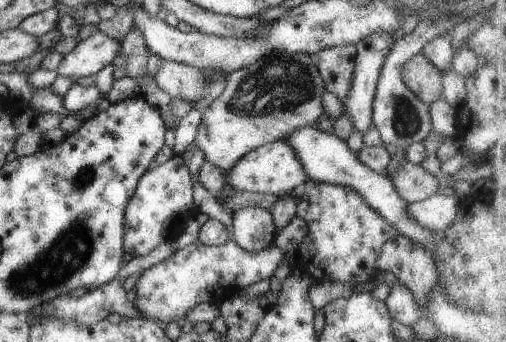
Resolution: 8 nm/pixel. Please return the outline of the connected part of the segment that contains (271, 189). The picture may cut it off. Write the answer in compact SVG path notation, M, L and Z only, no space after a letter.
M284 141L261 144L242 155L225 174L225 182L235 191L248 191L263 195L282 195L297 189L306 180L292 148Z

